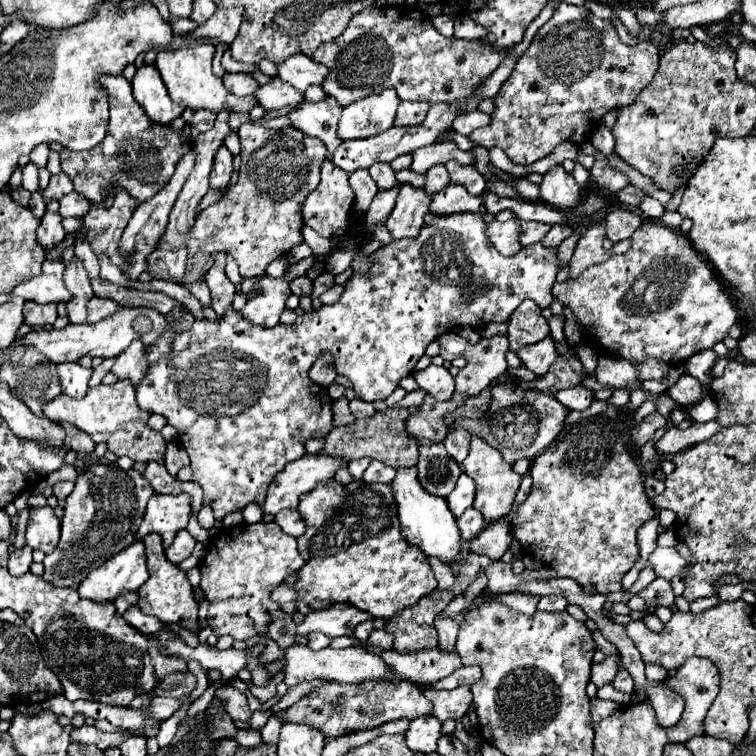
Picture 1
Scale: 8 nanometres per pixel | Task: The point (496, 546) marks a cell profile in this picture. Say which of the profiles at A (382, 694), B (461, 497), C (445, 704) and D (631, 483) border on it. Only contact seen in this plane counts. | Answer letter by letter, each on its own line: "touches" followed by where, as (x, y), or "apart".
A: apart
B: apart
C: apart
D: touches (512, 530)

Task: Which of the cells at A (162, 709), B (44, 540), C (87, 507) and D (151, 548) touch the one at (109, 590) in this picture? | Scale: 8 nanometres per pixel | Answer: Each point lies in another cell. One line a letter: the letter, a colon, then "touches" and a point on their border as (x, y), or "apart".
A: apart
B: apart
C: touches (105, 561)
D: touches (145, 564)

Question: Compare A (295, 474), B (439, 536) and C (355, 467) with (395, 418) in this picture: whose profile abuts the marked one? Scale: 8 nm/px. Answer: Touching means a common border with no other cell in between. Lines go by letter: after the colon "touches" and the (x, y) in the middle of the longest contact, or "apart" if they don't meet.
A: touches (332, 458)
B: touches (406, 467)
C: touches (359, 458)

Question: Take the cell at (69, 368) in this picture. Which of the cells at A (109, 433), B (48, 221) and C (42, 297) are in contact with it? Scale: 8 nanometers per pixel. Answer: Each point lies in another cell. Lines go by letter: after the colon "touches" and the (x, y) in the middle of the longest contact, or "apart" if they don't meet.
A: touches (75, 397)
B: apart
C: apart

